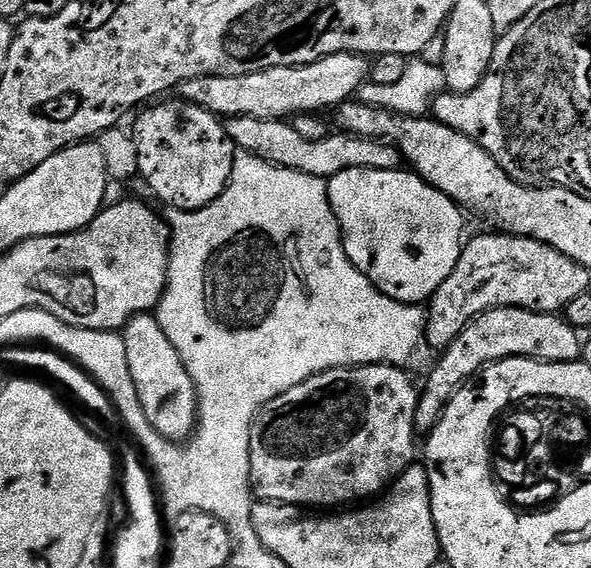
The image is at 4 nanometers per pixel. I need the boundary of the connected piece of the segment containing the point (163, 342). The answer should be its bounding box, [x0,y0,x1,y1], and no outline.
[123,315,197,442]

